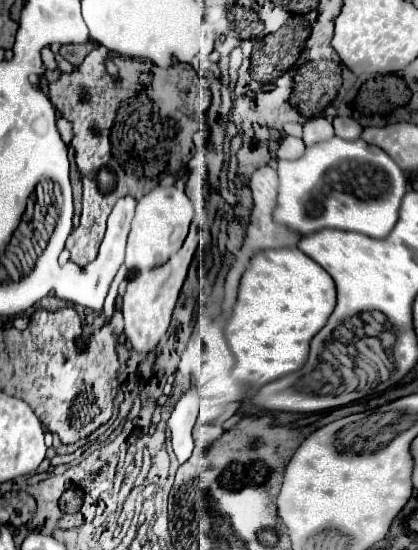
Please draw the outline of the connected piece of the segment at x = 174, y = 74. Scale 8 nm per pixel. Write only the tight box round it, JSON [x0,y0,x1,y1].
[49,47,199,267]

